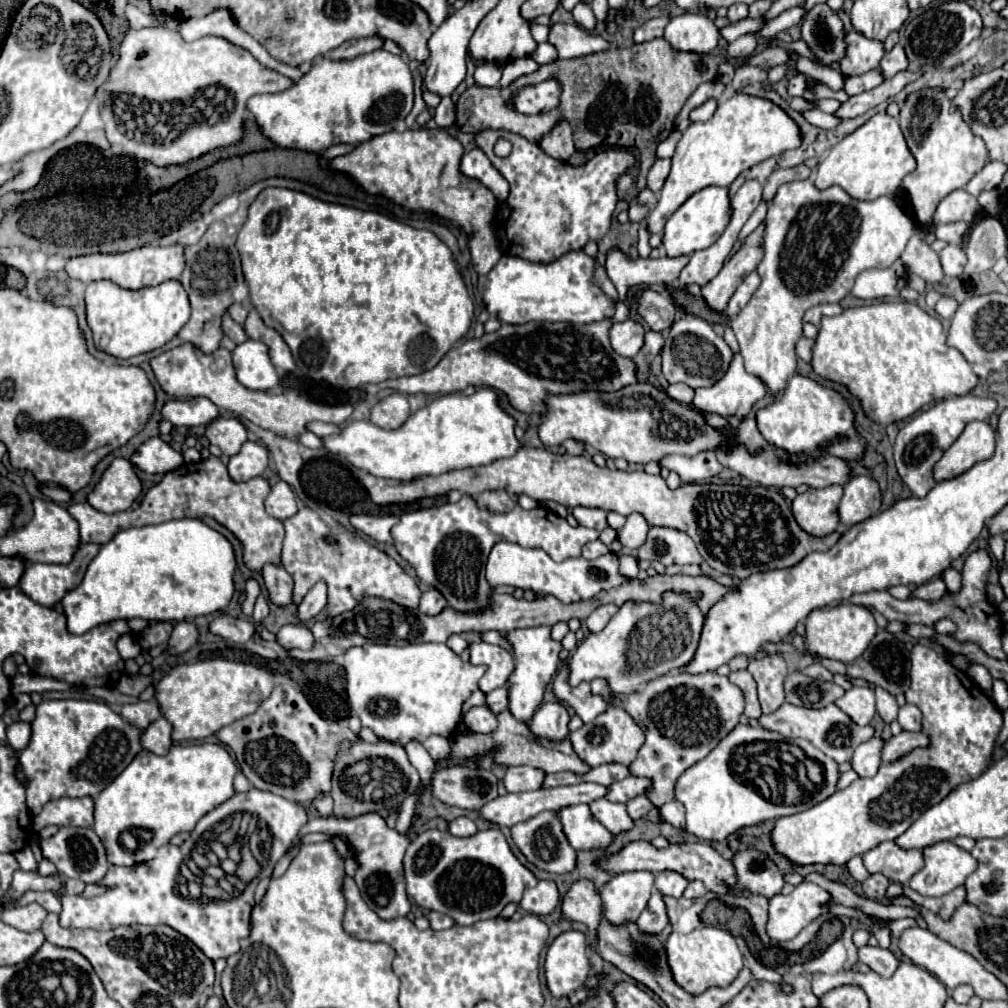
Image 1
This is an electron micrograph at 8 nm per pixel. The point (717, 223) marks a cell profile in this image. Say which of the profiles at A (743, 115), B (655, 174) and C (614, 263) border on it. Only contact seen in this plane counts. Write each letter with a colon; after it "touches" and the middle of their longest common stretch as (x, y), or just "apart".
A: touches (689, 197)
B: apart
C: touches (676, 256)

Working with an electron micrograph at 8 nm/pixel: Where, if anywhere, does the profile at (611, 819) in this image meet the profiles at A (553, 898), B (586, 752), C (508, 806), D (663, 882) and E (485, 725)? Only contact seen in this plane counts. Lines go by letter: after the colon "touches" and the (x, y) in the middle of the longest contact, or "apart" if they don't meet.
A: apart
B: apart
C: touches (597, 799)
D: apart
E: apart

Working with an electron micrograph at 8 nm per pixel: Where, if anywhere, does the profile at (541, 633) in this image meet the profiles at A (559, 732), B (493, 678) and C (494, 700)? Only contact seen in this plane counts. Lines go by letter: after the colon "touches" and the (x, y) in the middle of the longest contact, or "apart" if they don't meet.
A: touches (533, 714)
B: touches (514, 666)
C: touches (507, 697)

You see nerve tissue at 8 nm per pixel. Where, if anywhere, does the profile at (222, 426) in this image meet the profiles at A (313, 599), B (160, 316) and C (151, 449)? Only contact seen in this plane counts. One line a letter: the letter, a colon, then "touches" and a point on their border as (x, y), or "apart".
A: apart
B: apart
C: apart

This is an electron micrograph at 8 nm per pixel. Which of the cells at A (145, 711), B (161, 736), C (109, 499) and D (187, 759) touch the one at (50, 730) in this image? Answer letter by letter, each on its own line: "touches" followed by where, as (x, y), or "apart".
A: touches (127, 720)
B: touches (139, 739)
C: apart
D: touches (119, 773)

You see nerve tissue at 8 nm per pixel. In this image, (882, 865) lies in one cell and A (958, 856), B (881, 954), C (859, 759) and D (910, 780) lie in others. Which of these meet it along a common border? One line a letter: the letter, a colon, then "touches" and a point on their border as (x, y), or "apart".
A: touches (920, 868)
B: apart
C: apart
D: touches (877, 845)

